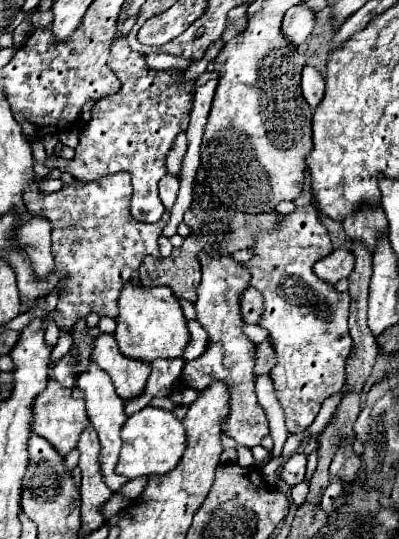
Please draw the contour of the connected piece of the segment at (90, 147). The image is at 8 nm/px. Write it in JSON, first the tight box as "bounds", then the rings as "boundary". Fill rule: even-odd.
{"bounds":[33,36,193,222],"boundary":[[[119,36],[111,46],[111,70],[119,76],[123,90],[115,96],[101,98],[93,110],[89,124],[81,130],[77,154],[73,160],[48,157],[43,162],[33,162],[35,178],[40,179],[52,169],[73,174],[79,182],[93,182],[103,176],[127,170],[133,174],[133,206],[131,214],[141,222],[157,222],[163,216],[163,204],[157,194],[157,182],[165,176],[165,158],[179,132],[187,130],[189,112],[193,106],[193,84],[185,80],[185,70],[153,70],[145,62],[145,54],[133,52],[127,36]]]}

